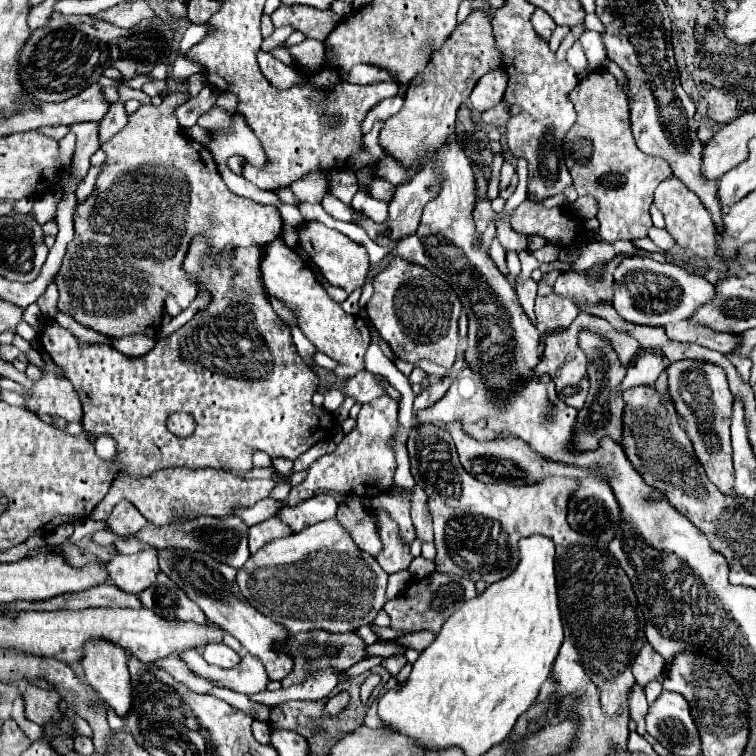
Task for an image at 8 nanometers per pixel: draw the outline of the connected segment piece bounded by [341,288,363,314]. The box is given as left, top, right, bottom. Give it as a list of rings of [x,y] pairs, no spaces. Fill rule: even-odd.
[[[357,288],[355,292],[351,292],[351,294],[349,294],[349,298],[347,298],[345,302],[341,302],[341,308],[343,308],[343,310],[347,310],[349,314],[357,314],[357,312],[359,312],[361,290],[363,290],[363,288]]]

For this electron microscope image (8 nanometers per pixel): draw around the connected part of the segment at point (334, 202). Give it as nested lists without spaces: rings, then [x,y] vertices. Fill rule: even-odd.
[[[331,192],[323,198],[321,206],[323,206],[323,210],[325,210],[329,216],[333,216],[335,220],[343,220],[343,222],[351,222],[351,220],[353,220],[351,208],[345,206],[345,204],[343,204],[339,198],[335,198]]]

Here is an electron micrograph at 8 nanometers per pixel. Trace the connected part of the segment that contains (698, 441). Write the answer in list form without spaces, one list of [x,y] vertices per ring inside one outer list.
[[[703,360],[671,362],[667,374],[671,400],[679,416],[685,420],[685,430],[695,446],[695,454],[701,466],[723,494],[733,494],[733,462],[729,436],[733,396],[727,388],[727,374],[717,364],[707,364]]]

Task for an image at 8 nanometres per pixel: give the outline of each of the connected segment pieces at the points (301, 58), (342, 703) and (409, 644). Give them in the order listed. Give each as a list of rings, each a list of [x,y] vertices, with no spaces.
[[[307,39],[300,44],[296,44],[286,49],[293,55],[302,66],[308,66],[311,72],[320,71],[325,60],[324,43]]]
[[[345,690],[339,692],[337,696],[329,698],[327,704],[325,704],[325,708],[323,708],[323,716],[337,716],[337,714],[341,714],[341,712],[347,708],[349,700],[351,700],[351,696],[349,696],[349,692],[345,692]]]
[[[423,630],[419,632],[408,633],[402,637],[393,639],[391,641],[406,646],[407,648],[412,648],[418,652],[422,652],[433,642],[435,639],[435,634],[433,634],[433,632]]]

